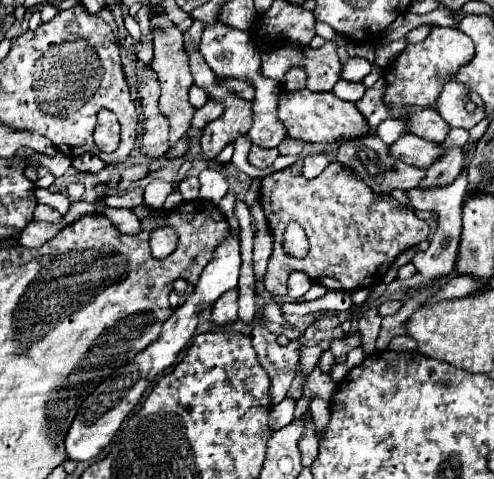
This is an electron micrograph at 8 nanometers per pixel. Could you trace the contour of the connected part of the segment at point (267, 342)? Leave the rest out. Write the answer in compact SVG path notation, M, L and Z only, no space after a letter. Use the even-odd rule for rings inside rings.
M259 323L251 331L251 341L257 351L257 359L261 367L267 371L271 379L271 403L277 405L287 397L287 391L291 387L293 377L297 375L297 365L299 365L299 347L303 345L301 341L291 341L287 347L281 347L277 343L275 333L271 333L265 323Z

